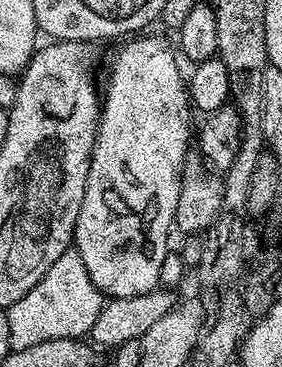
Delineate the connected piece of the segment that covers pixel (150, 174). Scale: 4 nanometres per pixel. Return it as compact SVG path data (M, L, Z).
M137 36L132 40L126 41L121 51L113 58L113 63L109 66L109 83L103 86L103 105L101 107L101 116L97 124L97 139L93 145L93 155L91 156L91 168L87 172L87 188L83 192L83 204L79 208L79 216L77 217L77 227L73 233L73 240L75 243L75 249L79 252L79 256L83 256L83 264L87 264L87 276L91 276L91 284L95 284L95 288L99 288L102 295L105 296L132 296L134 294L149 294L152 290L158 289L159 286L159 268L161 267L161 255L170 253L171 246L169 246L169 229L172 231L174 229L175 223L173 217L177 211L177 205L179 204L179 188L181 187L181 171L187 161L187 155L189 146L191 150L191 130L189 134L189 114L191 115L191 103L189 100L189 91L187 89L186 79L181 78L181 70L177 67L177 62L179 63L178 55L164 42L161 38L141 38L145 36Z

